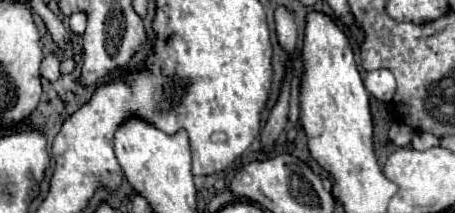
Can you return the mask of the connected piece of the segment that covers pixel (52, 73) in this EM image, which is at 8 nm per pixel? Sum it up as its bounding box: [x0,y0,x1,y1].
[40,55,60,81]

